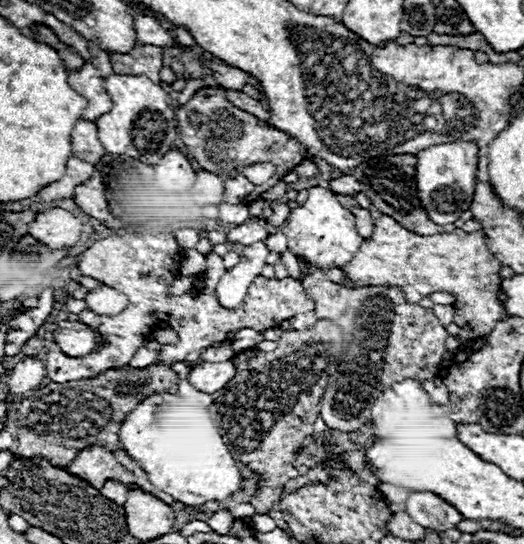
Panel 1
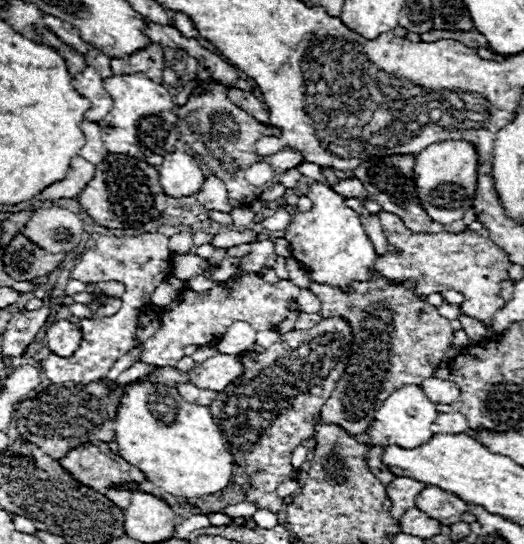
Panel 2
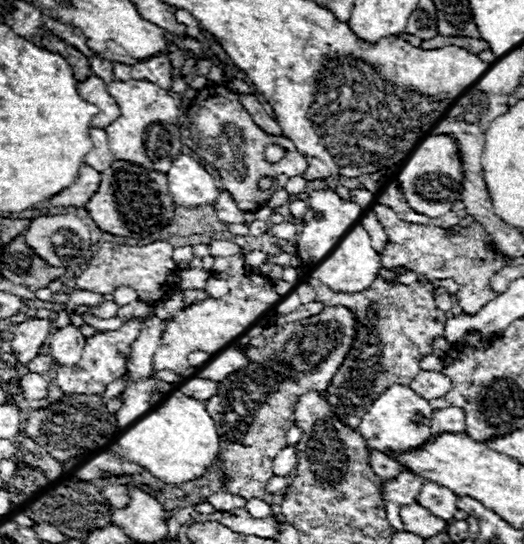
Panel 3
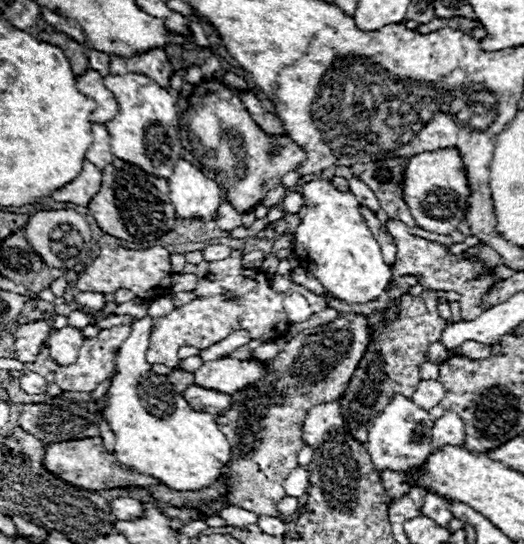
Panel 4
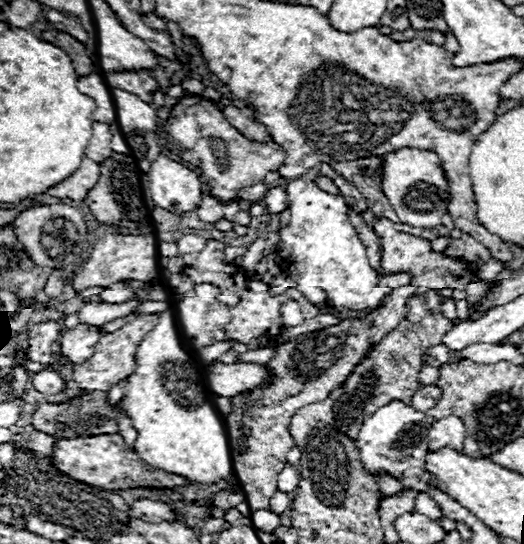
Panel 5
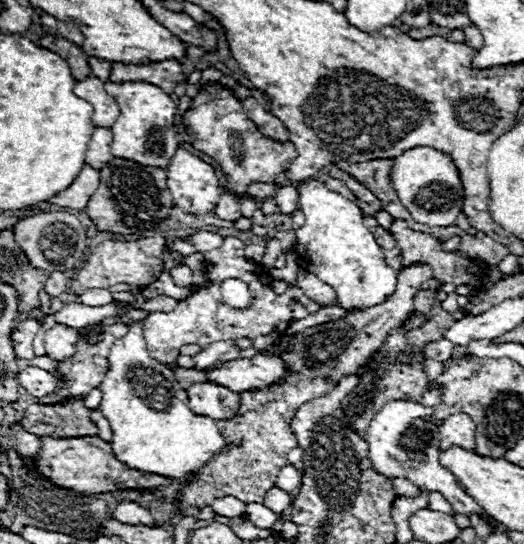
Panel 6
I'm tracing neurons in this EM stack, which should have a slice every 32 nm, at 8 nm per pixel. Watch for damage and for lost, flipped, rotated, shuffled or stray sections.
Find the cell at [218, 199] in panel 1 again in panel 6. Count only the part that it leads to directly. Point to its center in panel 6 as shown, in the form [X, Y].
[228, 209]

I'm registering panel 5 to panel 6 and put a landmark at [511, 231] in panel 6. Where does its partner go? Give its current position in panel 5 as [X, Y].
[495, 233]

